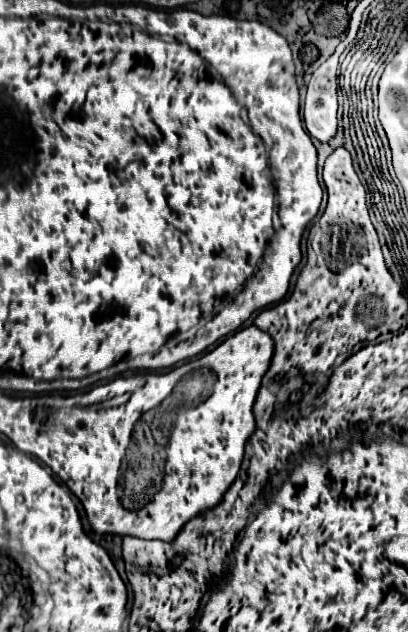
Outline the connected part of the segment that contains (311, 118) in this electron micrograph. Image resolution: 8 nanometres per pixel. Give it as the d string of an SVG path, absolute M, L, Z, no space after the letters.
M336 48L334 56L320 64L308 82L304 124L308 128L308 134L320 142L328 142L336 134L336 110L338 110L336 66L340 52L342 50Z

